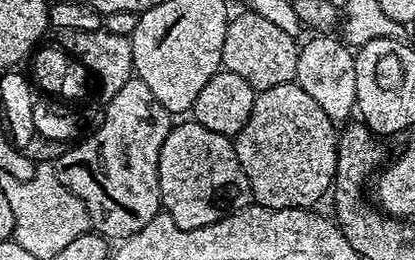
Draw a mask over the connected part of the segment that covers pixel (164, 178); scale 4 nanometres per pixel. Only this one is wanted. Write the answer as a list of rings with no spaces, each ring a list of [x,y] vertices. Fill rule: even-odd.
[[[194,120],[173,125],[160,153],[160,205],[183,230],[214,224],[228,214],[245,210],[254,199],[250,180],[238,164],[235,141],[227,134],[210,132]]]

